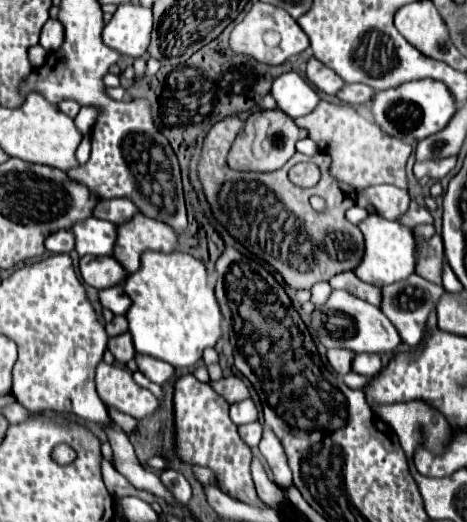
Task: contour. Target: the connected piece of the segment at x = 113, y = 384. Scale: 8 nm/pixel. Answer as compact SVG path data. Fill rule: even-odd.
M104 361L96 367L96 387L100 399L134 419L144 419L158 409L158 399L144 387L136 385L132 373L118 365L108 365Z

